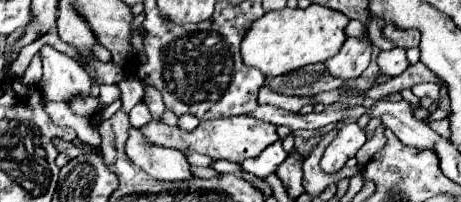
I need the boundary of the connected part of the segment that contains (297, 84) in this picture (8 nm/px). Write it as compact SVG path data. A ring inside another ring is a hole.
M311 64L307 68L299 68L287 76L265 78L265 86L283 96L315 96L325 90L335 90L343 84L343 80L335 80L323 72L323 64Z

